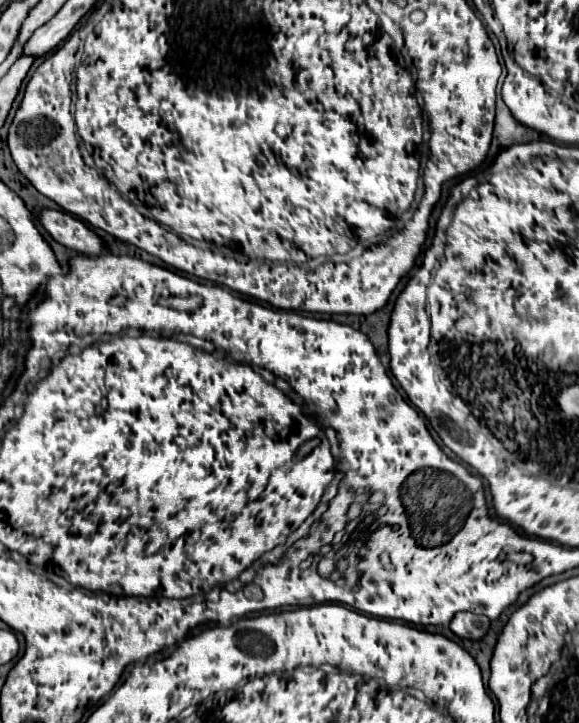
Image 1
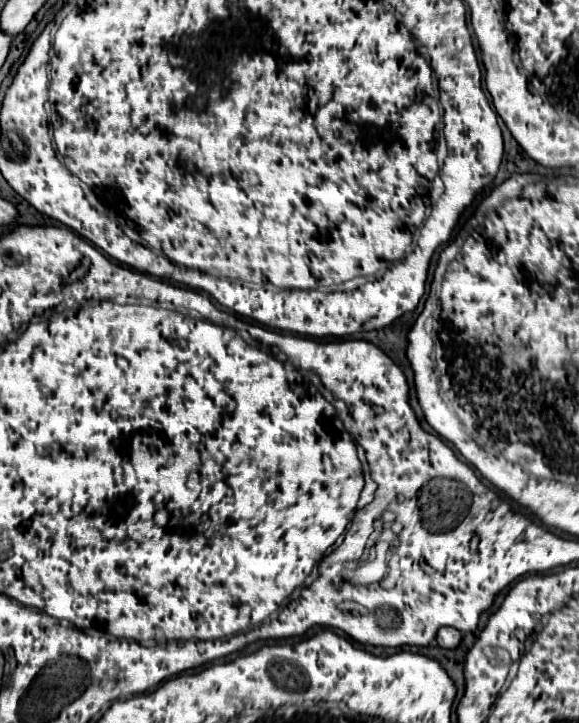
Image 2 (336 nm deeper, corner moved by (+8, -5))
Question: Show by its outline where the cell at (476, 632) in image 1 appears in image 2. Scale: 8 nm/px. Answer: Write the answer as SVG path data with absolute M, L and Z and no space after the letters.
M441 627L437 633L437 643L445 649L455 649L461 643L461 631L453 627Z

